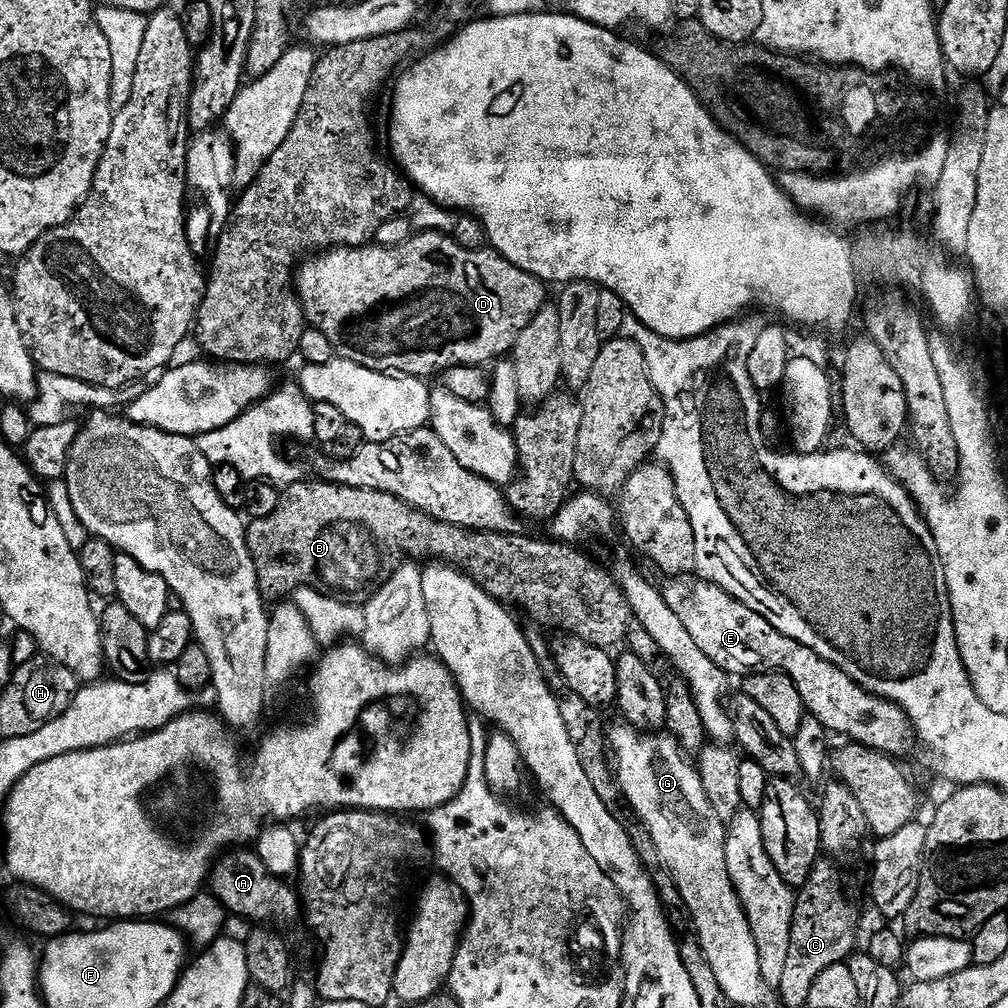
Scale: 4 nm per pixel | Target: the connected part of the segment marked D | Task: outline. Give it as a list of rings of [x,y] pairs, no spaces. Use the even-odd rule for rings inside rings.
[[[440,230],[417,231],[405,244],[398,246],[383,247],[383,245],[373,242],[364,245],[363,248],[324,250],[311,258],[305,259],[299,265],[298,295],[300,305],[304,308],[304,319],[311,327],[322,330],[322,334],[326,334],[326,338],[330,338],[339,359],[349,360],[358,366],[366,366],[375,372],[429,378],[428,376],[439,377],[446,369],[463,364],[491,365],[493,362],[507,357],[516,347],[522,330],[526,330],[526,326],[530,326],[534,314],[538,314],[538,310],[542,310],[544,305],[549,303],[550,296],[547,292],[549,289],[546,287],[545,281],[539,280],[534,274],[530,274],[518,266],[514,266],[514,262],[510,262],[502,253],[493,250],[491,247],[482,250],[468,250],[458,246],[458,242],[453,240],[451,235],[444,233],[443,236],[441,232]]]

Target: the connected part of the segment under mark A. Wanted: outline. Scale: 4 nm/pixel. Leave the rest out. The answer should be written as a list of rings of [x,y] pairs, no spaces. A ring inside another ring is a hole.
[[[240,850],[237,856],[228,854],[223,857],[213,867],[212,875],[210,877],[210,892],[211,895],[215,896],[221,904],[224,905],[225,909],[233,916],[240,916],[251,922],[255,922],[257,925],[264,926],[269,920],[269,925],[280,926],[276,924],[292,924],[296,919],[301,919],[302,916],[302,900],[298,895],[297,889],[292,888],[288,885],[287,879],[275,876],[269,868],[262,862],[262,858],[254,850]]]

